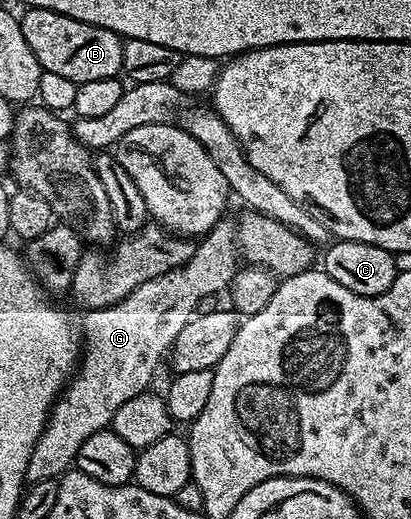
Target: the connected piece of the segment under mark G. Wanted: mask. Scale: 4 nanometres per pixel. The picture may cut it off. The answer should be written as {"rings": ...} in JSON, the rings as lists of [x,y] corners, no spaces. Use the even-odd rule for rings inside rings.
{"rings":[[[223,217],[218,220],[212,229],[208,231],[208,234],[203,236],[195,244],[194,250],[189,254],[188,260],[184,262],[183,267],[174,269],[173,271],[167,271],[166,273],[159,275],[158,277],[146,281],[142,285],[138,285],[138,289],[131,291],[120,303],[114,304],[112,307],[107,307],[101,311],[85,310],[84,314],[84,327],[82,323],[82,354],[78,360],[78,366],[71,379],[68,380],[63,391],[60,392],[60,398],[57,399],[56,404],[52,406],[52,411],[48,414],[48,423],[44,427],[42,437],[38,437],[38,445],[34,445],[34,453],[30,453],[30,465],[26,465],[26,480],[28,483],[37,483],[43,479],[56,479],[69,470],[76,462],[76,454],[78,449],[82,449],[82,441],[86,441],[86,437],[94,437],[94,433],[111,428],[112,418],[114,413],[118,413],[118,409],[122,409],[122,405],[126,405],[126,401],[130,401],[130,397],[138,397],[145,394],[149,390],[148,387],[152,383],[152,378],[156,375],[156,370],[160,367],[160,362],[165,362],[166,356],[172,350],[172,343],[178,337],[178,333],[182,333],[182,329],[186,329],[186,325],[191,323],[194,316],[197,314],[200,299],[208,299],[215,291],[220,293],[227,292],[230,281],[236,276],[238,270],[238,244],[236,242],[236,229],[237,224],[232,223],[228,217]]]}

